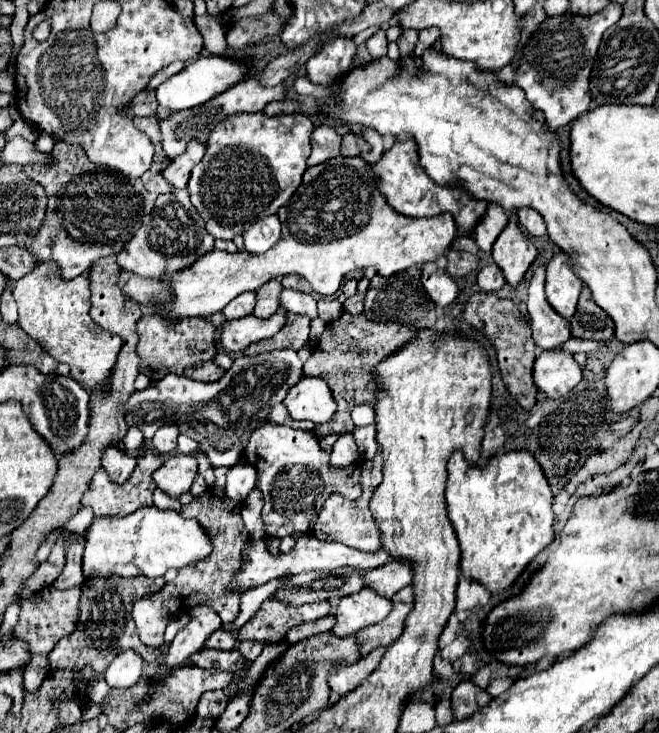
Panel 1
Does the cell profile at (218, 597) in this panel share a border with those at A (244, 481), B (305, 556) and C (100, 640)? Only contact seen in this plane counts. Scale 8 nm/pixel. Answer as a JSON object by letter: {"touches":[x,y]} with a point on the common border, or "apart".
{"A":{"touches":[232,499]},"B":{"touches":[240,569]},"C":{"touches":[135,622]}}

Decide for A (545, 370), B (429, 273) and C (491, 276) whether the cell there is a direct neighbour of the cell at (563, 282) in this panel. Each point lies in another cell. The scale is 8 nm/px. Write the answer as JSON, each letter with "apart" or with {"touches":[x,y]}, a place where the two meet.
{"A":"apart","B":"apart","C":"apart"}

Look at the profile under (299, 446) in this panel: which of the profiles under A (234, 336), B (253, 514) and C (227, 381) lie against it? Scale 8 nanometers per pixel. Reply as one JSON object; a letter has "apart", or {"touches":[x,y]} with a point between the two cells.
{"A":"apart","B":{"touches":[261,510]},"C":{"touches":[256,428]}}

